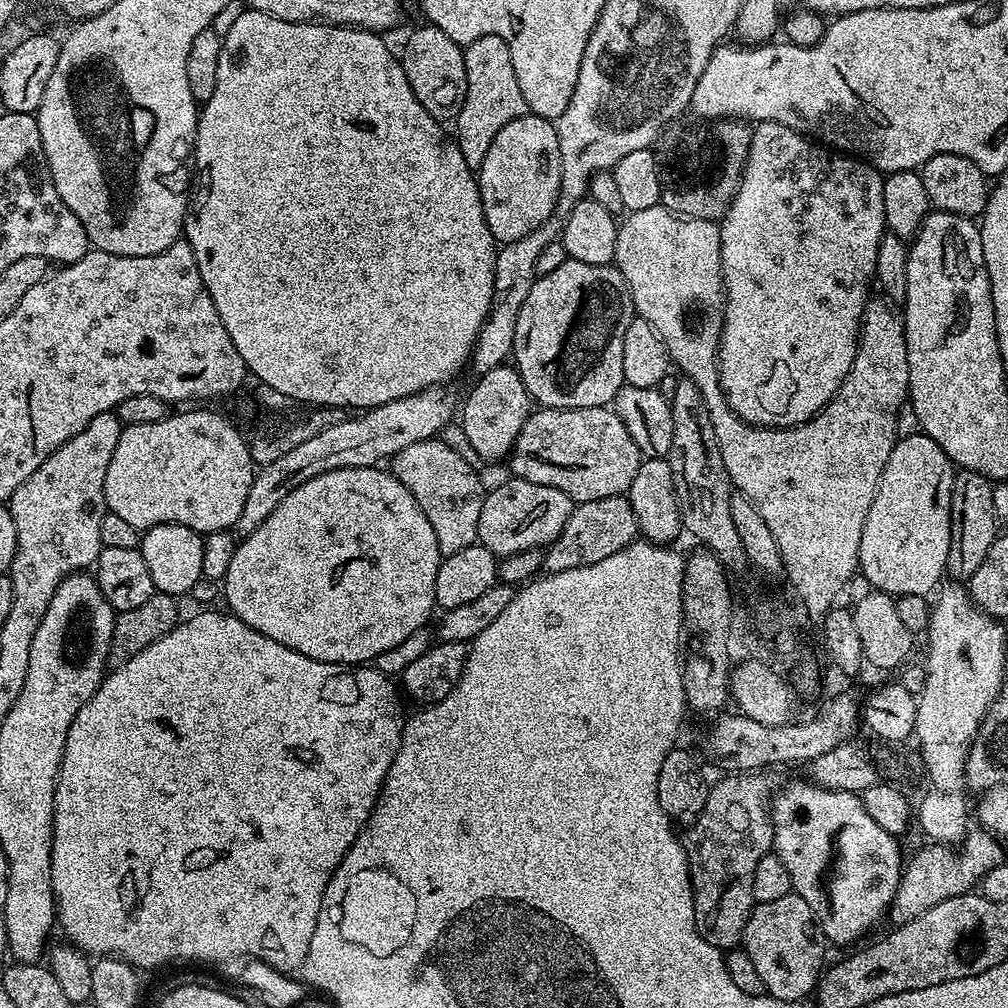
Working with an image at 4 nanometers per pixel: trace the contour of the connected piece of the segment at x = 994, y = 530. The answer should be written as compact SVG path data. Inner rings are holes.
M959 469L951 488L951 542L947 555L947 575L964 582L982 566L986 553L998 535L998 521L993 502L993 483L976 471Z

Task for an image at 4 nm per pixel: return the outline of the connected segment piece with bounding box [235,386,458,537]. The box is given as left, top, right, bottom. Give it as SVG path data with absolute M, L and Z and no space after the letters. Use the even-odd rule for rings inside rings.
M444 386L427 388L418 394L367 409L363 414L349 415L348 420L322 430L316 437L287 450L286 454L275 458L274 462L263 465L252 477L250 494L246 494L246 506L242 506L235 531L241 537L246 537L258 530L258 526L262 526L262 522L266 522L266 518L274 514L274 506L278 506L278 502L282 502L282 498L286 498L290 490L298 490L302 482L318 478L318 474L347 468L375 468L398 454L398 450L414 446L414 442L439 437L440 431L451 420L453 423L454 413L458 408L458 400L448 390Z

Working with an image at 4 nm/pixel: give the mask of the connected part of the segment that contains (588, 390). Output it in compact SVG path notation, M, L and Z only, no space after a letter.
M569 258L562 262L562 266L558 266L558 270L550 270L550 274L537 276L534 286L530 286L530 294L526 302L522 302L522 310L518 310L518 326L514 326L514 346L511 355L514 367L520 373L529 397L540 408L602 408L611 405L615 401L618 390L625 385L622 370L622 342L626 338L626 326L630 326L633 318L632 295L628 293L620 269L615 266L587 264Z

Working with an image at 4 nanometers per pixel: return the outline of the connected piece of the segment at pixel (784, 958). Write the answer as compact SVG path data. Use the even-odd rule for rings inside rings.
M790 891L786 898L756 904L746 922L742 947L750 954L750 962L754 962L767 995L779 1000L804 1000L813 995L826 964L826 944L806 898Z

